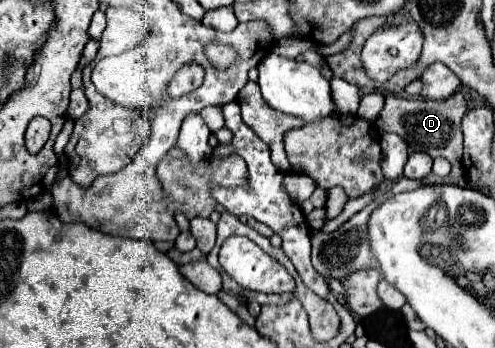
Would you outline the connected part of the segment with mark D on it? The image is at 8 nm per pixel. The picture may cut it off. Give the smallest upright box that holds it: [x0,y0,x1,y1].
[377,93,467,181]

